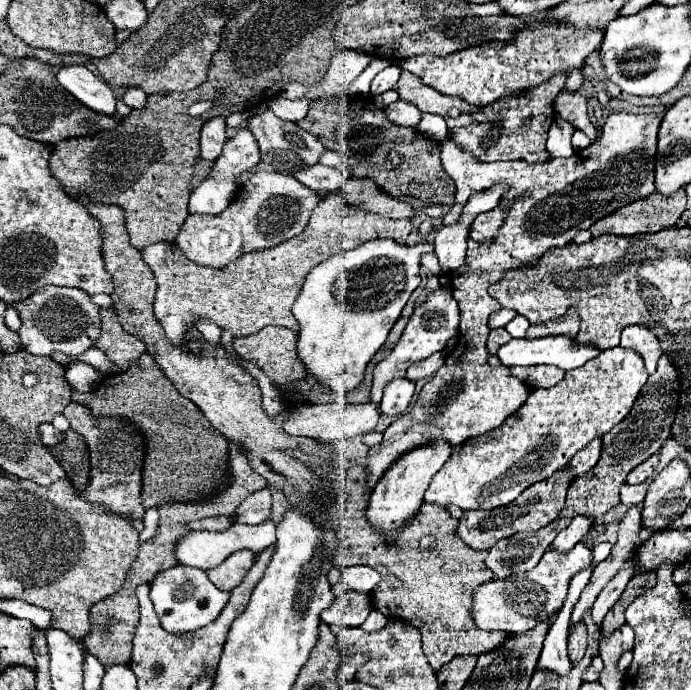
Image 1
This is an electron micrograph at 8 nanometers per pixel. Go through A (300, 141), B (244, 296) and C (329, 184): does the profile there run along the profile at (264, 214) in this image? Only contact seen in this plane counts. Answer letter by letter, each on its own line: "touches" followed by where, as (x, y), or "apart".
A: touches (285, 172)
B: touches (246, 252)
C: touches (303, 183)

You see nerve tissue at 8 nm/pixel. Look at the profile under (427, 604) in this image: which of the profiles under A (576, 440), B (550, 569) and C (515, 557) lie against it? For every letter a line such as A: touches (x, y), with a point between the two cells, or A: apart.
A: touches (435, 504)
B: touches (472, 611)
C: touches (486, 566)

